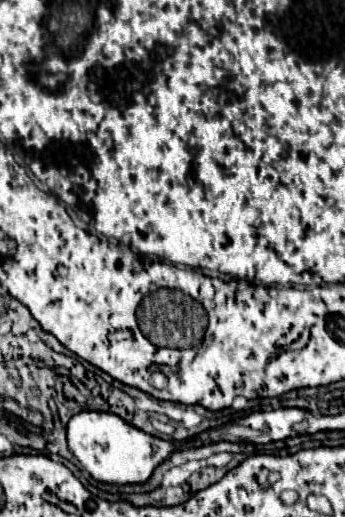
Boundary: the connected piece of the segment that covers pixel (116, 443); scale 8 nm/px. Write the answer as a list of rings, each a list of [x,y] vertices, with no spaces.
[[[82,411],[68,421],[68,447],[82,467],[102,483],[110,485],[128,485],[128,483],[146,483],[154,469],[164,463],[174,451],[176,441],[156,439],[140,429],[134,429],[114,413],[96,413]]]

